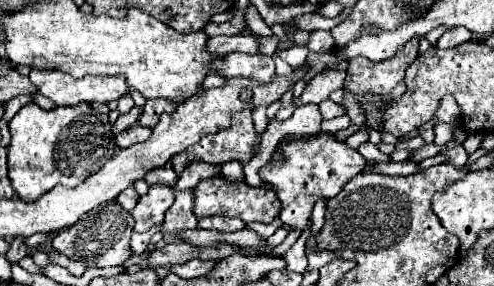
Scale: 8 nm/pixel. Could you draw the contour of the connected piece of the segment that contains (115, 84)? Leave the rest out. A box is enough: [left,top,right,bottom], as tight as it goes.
[29,70,127,106]

